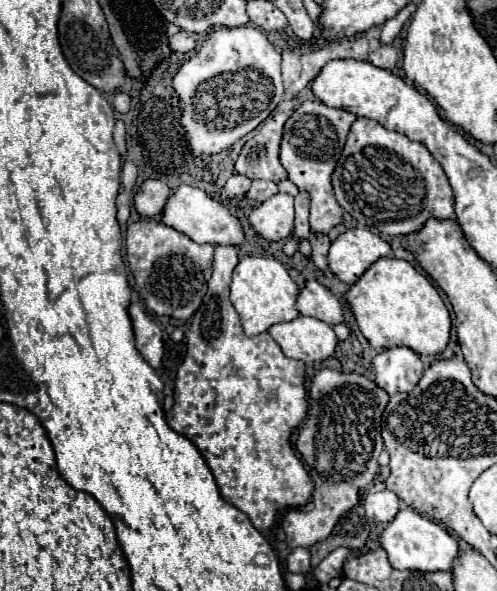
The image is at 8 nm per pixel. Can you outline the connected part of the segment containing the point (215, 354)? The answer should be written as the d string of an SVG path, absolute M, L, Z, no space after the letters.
M214 245L212 279L204 303L192 317L186 341L186 357L178 367L174 385L174 407L168 411L166 421L176 431L186 435L204 455L222 497L236 509L248 515L258 531L272 527L280 509L306 505L314 483L296 457L290 437L302 425L308 413L306 397L306 365L282 353L268 333L248 337L242 331L240 317L228 299L228 287L234 267L238 265L238 249L234 245Z

